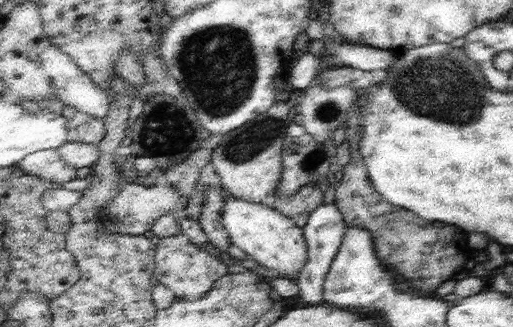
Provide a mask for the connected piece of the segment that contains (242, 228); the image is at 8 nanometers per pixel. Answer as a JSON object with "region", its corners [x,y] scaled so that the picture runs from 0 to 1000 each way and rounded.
{"region":[[[448,599],[439,609],[433,682],[448,719],[448,743],[472,761],[503,807],[538,829],[538,835],[583,835],[595,820],[602,789],[595,703],[569,667],[530,630],[501,618],[474,615]]]}

